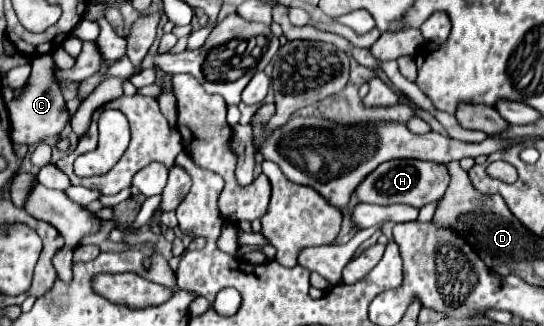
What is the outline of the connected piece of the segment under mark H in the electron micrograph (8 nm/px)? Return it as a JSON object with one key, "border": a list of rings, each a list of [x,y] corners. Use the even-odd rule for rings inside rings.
{"border":[[[390,160],[386,164],[380,164],[372,174],[368,174],[364,182],[356,188],[356,194],[360,202],[382,204],[382,206],[402,202],[414,208],[422,208],[444,196],[446,182],[450,182],[450,176],[444,164],[424,160]]]}

